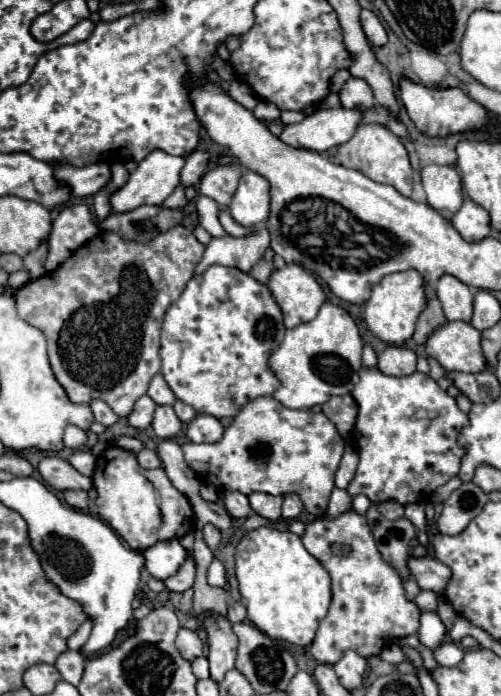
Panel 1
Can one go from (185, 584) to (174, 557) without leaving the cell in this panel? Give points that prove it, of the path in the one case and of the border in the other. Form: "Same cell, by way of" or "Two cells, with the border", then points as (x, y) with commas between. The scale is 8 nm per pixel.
Two cells, with the border (164, 582), (166, 581), (166, 579), (173, 577), (178, 572), (178, 569), (180, 569), (180, 567), (186, 562), (186, 559), (189, 556)

